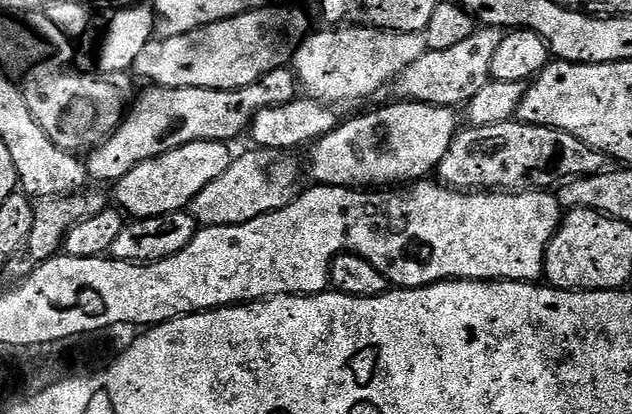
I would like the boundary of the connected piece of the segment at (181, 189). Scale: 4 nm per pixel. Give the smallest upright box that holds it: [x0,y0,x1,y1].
[115,142,235,219]

